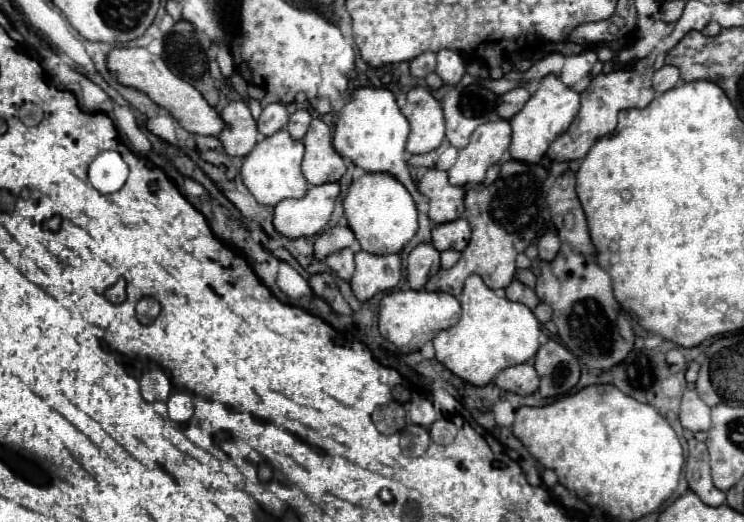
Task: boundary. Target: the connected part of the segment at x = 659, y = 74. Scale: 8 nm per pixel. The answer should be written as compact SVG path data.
M665 65L653 75L653 89L657 93L665 93L667 89L673 89L679 83L679 69L673 65Z

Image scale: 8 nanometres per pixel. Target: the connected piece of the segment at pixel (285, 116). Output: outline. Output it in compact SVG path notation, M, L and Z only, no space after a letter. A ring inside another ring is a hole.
M269 103L261 117L257 119L257 127L259 127L259 133L263 135L273 135L277 133L279 129L283 129L289 121L289 113L287 113L287 107L283 103Z

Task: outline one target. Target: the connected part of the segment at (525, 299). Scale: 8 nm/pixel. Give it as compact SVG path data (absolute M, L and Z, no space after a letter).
M511 281L511 285L505 289L505 293L507 293L507 299L509 301L519 301L519 303L523 303L523 305L527 305L529 309L535 309L537 305L539 305L539 299L537 299L537 295L535 295L535 291L533 289L529 289L529 287L525 287L521 281Z

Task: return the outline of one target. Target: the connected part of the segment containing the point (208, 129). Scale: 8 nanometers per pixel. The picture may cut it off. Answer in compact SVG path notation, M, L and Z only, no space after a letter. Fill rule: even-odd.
M121 47L121 49L113 49L109 53L109 61L107 61L109 71L117 73L117 81L121 85L127 87L135 87L139 91L143 91L145 95L149 95L159 107L167 109L177 121L179 125L195 135L219 135L225 127L221 115L217 113L215 107L211 107L203 95L185 79L177 77L161 57L151 55L147 49L143 47Z

